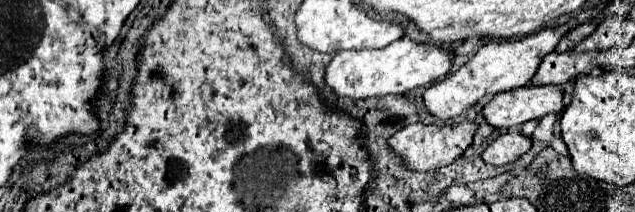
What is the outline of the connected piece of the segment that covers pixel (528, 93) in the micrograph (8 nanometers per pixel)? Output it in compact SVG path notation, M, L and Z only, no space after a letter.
M557 85L519 87L497 93L483 109L485 119L493 127L515 127L531 119L541 119L549 113L559 113L565 107L563 91Z

